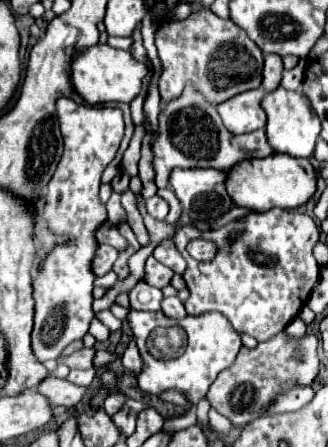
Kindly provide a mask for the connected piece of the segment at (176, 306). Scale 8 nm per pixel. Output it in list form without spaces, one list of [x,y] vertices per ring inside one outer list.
[[[177,297],[163,299],[163,305],[161,307],[163,307],[163,313],[167,317],[171,317],[171,319],[183,319],[183,317],[187,317],[187,311],[185,311],[183,303]]]

